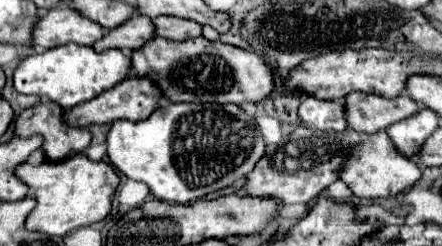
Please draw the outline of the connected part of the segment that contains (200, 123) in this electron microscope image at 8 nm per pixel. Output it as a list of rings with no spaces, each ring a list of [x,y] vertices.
[[[169,102],[147,120],[117,120],[107,132],[107,156],[111,164],[127,178],[147,184],[155,198],[179,204],[245,178],[263,154],[265,142],[255,120],[235,104]]]

